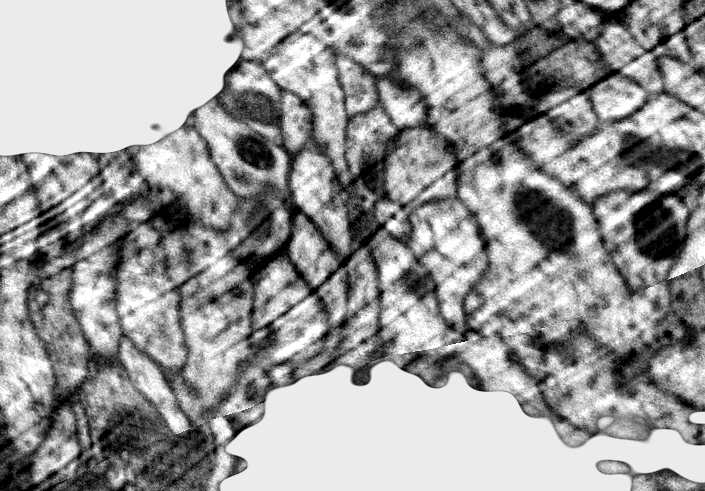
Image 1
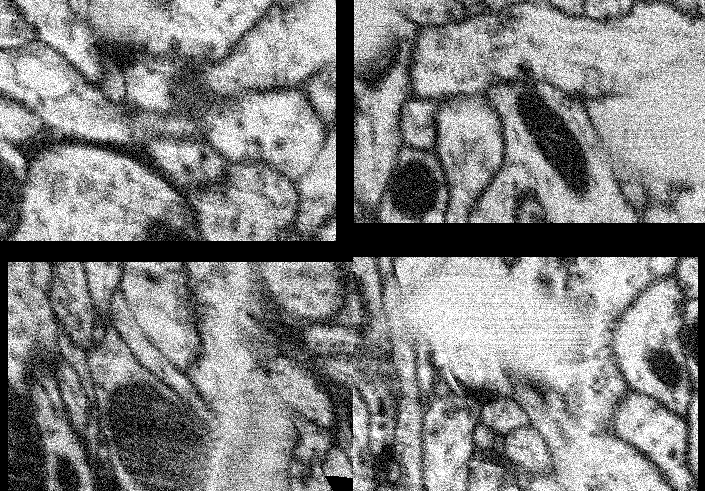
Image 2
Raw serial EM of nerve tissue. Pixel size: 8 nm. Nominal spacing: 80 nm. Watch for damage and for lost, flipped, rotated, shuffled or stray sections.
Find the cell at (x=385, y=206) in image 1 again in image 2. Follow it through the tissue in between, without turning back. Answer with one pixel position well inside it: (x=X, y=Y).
(x=418, y=127)

